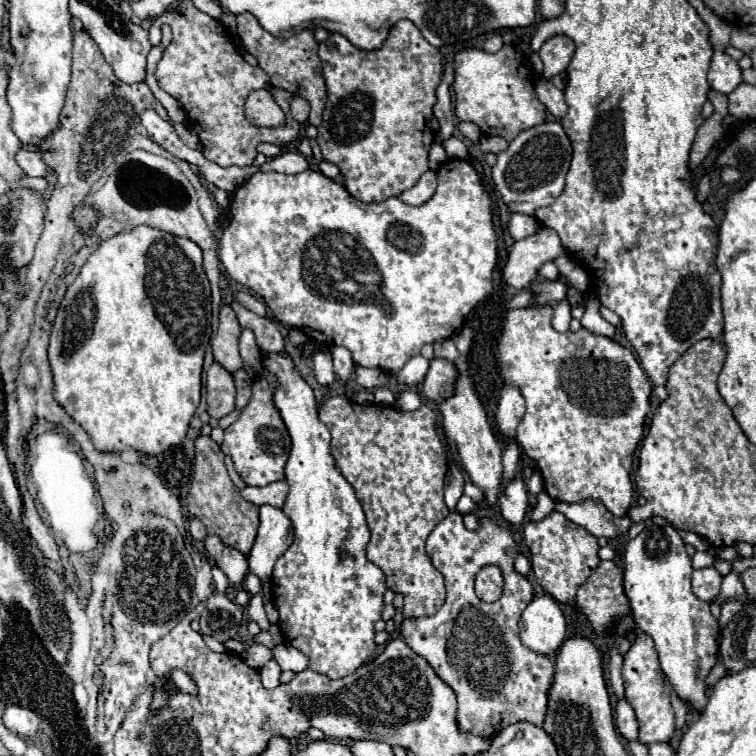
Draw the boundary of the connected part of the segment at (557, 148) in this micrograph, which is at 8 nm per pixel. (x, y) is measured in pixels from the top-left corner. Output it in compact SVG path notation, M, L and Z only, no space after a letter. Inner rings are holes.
M546 121L542 125L522 131L508 149L498 153L498 161L492 167L492 181L502 193L504 203L512 213L534 215L536 207L548 207L564 191L564 179L570 169L572 145L564 135L564 129L558 121ZM564 163L568 169L564 169Z

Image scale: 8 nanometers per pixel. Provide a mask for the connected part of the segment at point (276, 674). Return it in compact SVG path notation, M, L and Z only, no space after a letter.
M270 659L262 669L260 669L260 677L262 677L262 685L266 689L274 689L280 685L280 665Z

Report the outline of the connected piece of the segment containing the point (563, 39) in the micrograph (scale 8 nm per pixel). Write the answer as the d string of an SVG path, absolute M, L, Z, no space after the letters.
M554 35L542 45L542 49L538 53L544 61L544 77L552 79L554 75L566 71L570 59L574 55L574 43L566 35Z

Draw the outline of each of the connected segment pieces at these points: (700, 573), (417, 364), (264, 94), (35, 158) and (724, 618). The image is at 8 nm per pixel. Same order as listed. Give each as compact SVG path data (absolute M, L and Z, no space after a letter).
M714 567L694 569L694 573L692 573L692 591L698 599L710 603L714 597L718 597L720 585L722 585L722 575Z
M416 355L396 373L396 381L404 385L418 385L424 381L428 373L428 365L430 365L428 359L424 359L422 355Z
M252 91L244 105L246 119L256 127L282 127L284 111L268 91Z
M20 149L16 153L16 163L28 177L44 177L48 173L48 167L46 167L42 155L34 149Z
M724 601L724 605L722 605L722 615L720 615L720 629L724 629L724 625L728 623L728 619L732 619L732 615L736 613L736 611L740 611L742 609L742 601Z

